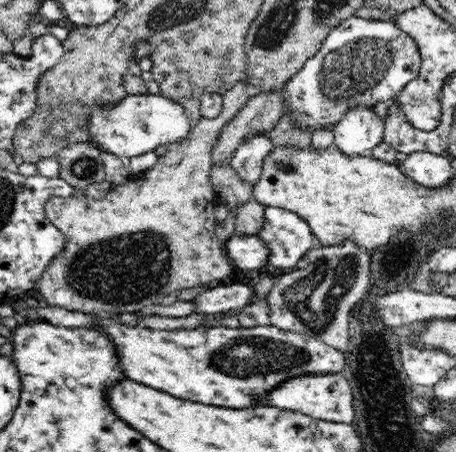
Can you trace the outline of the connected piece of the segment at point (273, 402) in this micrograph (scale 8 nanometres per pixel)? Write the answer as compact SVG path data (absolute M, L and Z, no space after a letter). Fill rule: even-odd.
M308 374L308 378L292 378L292 382L284 382L268 402L260 402L260 406L278 406L282 410L296 410L312 418L328 422L352 422L354 418L354 396L351 384L340 374L324 374L322 378Z

